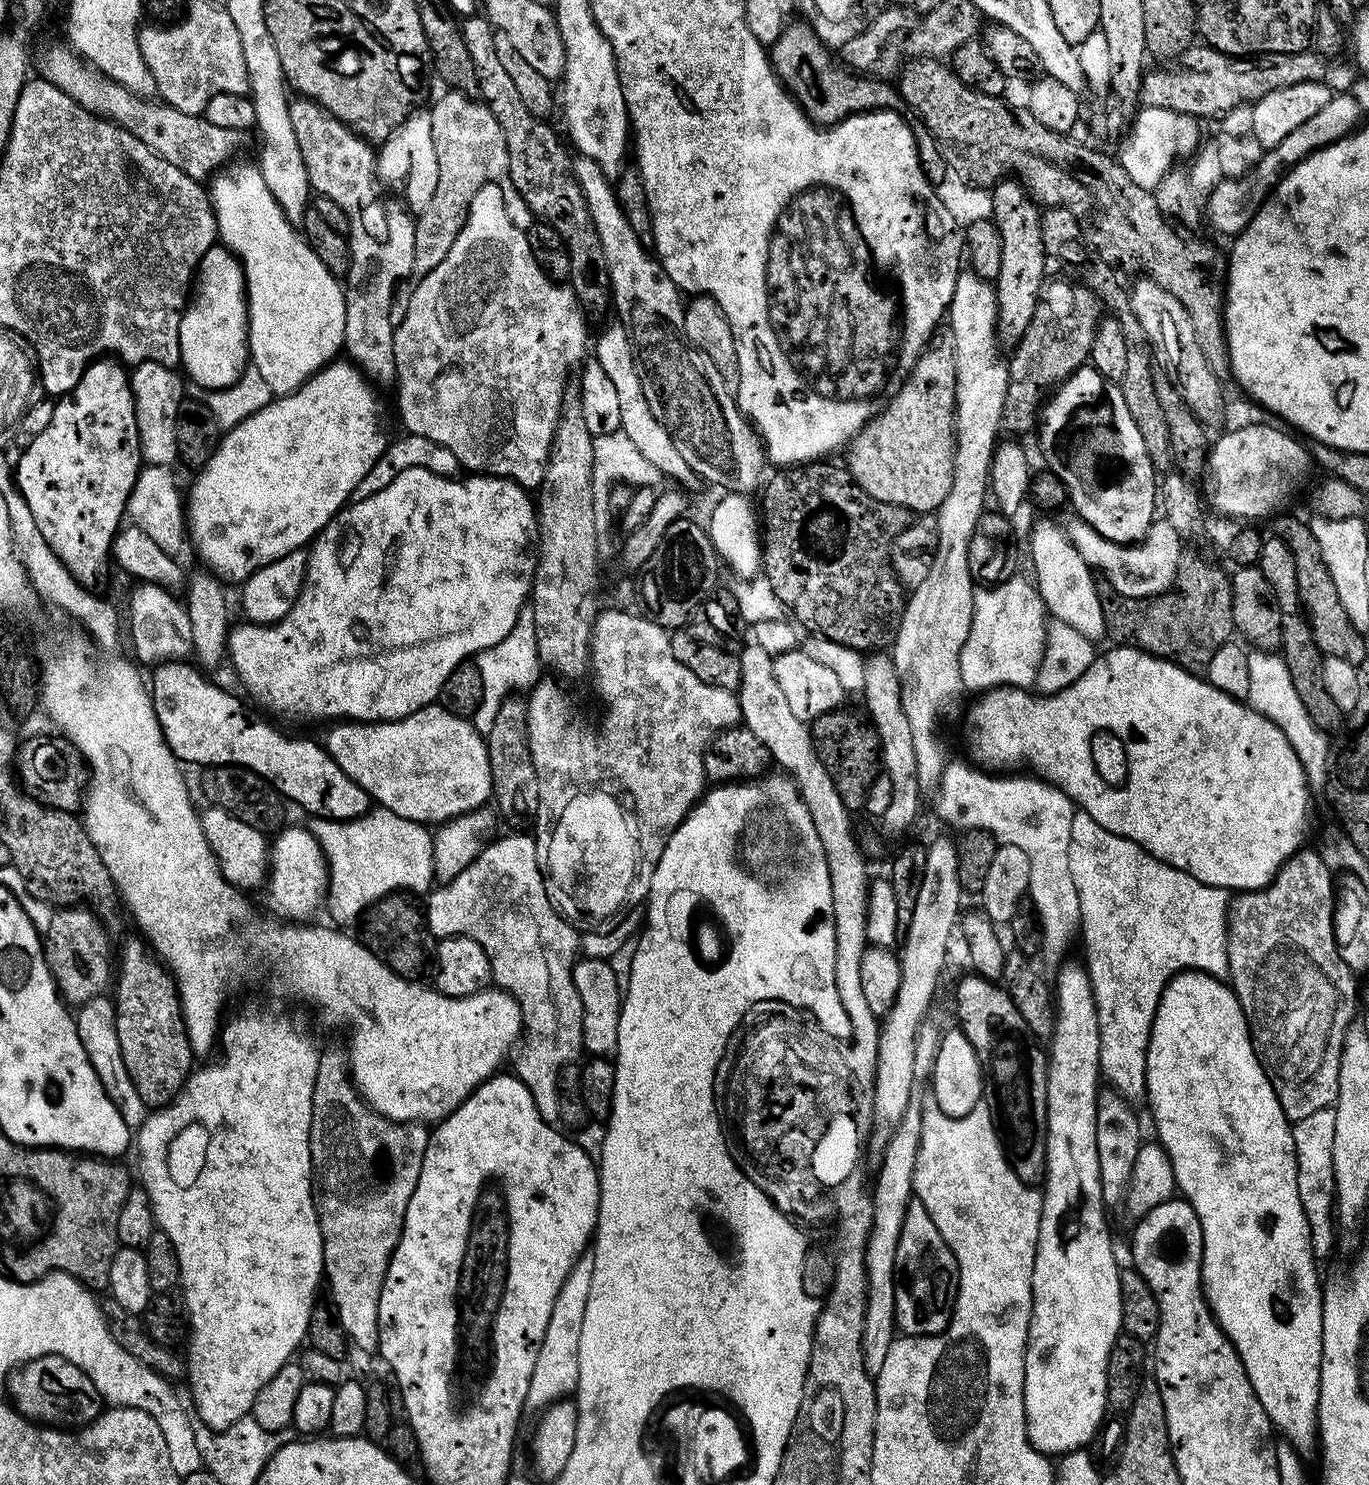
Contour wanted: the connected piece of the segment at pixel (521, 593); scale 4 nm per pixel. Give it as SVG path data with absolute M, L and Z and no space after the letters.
M425 468L402 470L386 490L353 499L336 517L318 533L307 549L308 570L304 574L304 589L281 620L274 624L240 622L233 627L226 639L226 656L236 667L244 688L260 704L272 712L285 712L288 716L309 716L312 720L327 722L383 722L401 720L404 716L429 707L435 696L444 691L446 678L459 664L465 663L476 653L502 642L520 613L525 611L532 594L537 562L539 518L537 505L529 489L515 480L483 474L465 475L465 480L439 476Z

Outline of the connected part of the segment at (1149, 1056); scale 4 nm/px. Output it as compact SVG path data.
M1185 970L1173 976L1169 984L1164 985L1164 993L1160 995L1160 1005L1150 1030L1148 1053L1146 1054L1146 1101L1152 1107L1152 1120L1156 1123L1155 1139L1167 1150L1172 1159L1177 1189L1183 1199L1198 1214L1198 1222L1202 1226L1202 1282L1204 1297L1212 1307L1212 1315L1220 1329L1228 1335L1228 1341L1236 1347L1236 1353L1242 1358L1242 1366L1250 1378L1250 1386L1254 1386L1254 1394L1258 1394L1258 1402L1262 1402L1262 1410L1266 1410L1268 1419L1277 1433L1280 1432L1285 1441L1297 1450L1315 1449L1318 1444L1318 1421L1316 1407L1320 1397L1320 1367L1322 1366L1322 1314L1324 1313L1324 1297L1322 1283L1316 1277L1318 1261L1312 1255L1310 1242L1310 1226L1308 1216L1304 1212L1302 1200L1298 1192L1298 1166L1296 1165L1293 1125L1286 1118L1278 1098L1274 1094L1272 1080L1265 1072L1263 1063L1252 1045L1250 1022L1242 1010L1240 1000L1235 992L1223 979L1207 976L1205 972Z

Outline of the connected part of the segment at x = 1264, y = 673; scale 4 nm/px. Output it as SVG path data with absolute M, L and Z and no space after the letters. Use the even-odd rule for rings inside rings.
M1252 650L1248 653L1250 662L1250 694L1247 703L1258 714L1270 718L1286 734L1290 746L1298 754L1304 767L1304 773L1313 781L1323 781L1326 776L1326 760L1330 744L1325 733L1314 726L1310 714L1306 714L1306 705L1300 697L1301 689L1296 688L1297 677L1290 674L1283 655L1276 650Z

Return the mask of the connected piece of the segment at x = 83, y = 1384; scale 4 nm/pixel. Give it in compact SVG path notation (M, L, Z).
M43 1356L21 1364L8 1377L6 1395L25 1420L55 1429L79 1430L97 1420L102 1411L102 1399L94 1382L90 1382L78 1366L61 1356Z

